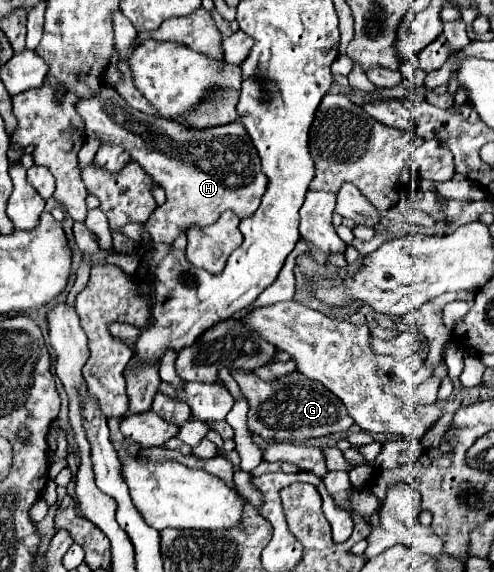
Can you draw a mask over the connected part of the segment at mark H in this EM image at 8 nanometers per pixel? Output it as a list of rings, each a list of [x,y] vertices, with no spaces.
[[[104,86],[94,100],[82,100],[78,112],[86,120],[90,138],[122,146],[166,190],[166,202],[146,222],[154,242],[172,244],[180,232],[214,224],[224,210],[232,210],[238,218],[248,218],[260,206],[268,176],[260,170],[258,152],[240,122],[202,130],[188,128],[176,120],[150,116],[128,106],[112,86]]]

